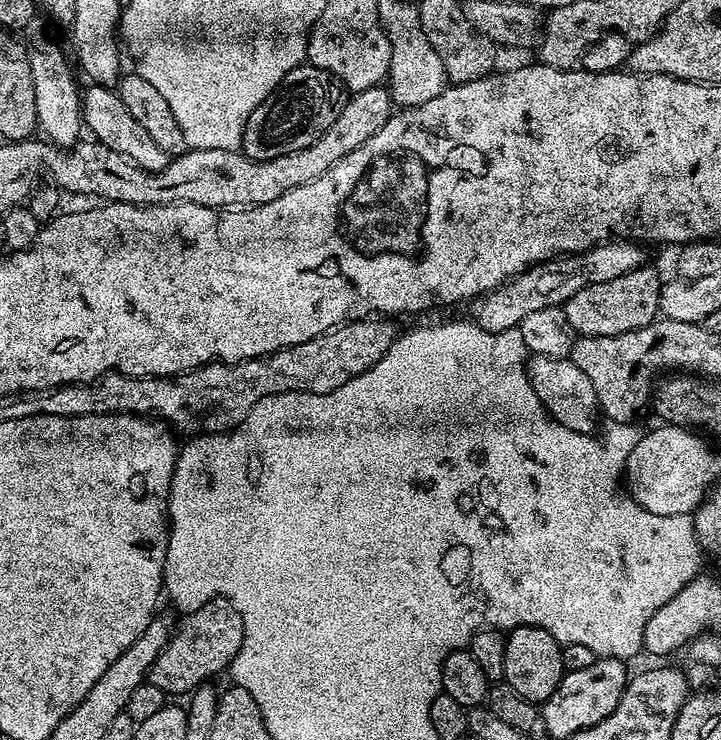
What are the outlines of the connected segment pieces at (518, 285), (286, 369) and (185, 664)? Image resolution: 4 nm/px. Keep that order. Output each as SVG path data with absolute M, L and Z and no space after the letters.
M613 238L586 249L585 252L570 252L567 256L556 256L553 260L543 260L506 280L504 285L493 292L486 292L471 301L471 319L487 332L505 332L519 326L522 318L533 310L558 308L568 301L578 290L598 282L610 282L618 274L641 267L645 263L644 252L639 243L631 238Z
M388 318L354 320L310 338L310 342L295 344L268 356L242 360L239 364L203 364L200 368L193 368L192 371L182 372L178 376L127 376L121 372L108 372L105 376L87 380L84 384L64 384L60 388L43 388L40 392L17 394L5 403L8 405L5 406L2 416L5 420L13 420L27 416L93 416L107 412L129 412L131 416L155 418L169 425L172 423L178 431L188 432L187 434L230 432L251 414L253 406L262 402L262 398L283 392L326 394L333 392L350 378L370 370L396 340L398 328L392 324L395 323Z
M217 598L208 600L206 606L187 613L184 620L173 631L168 645L154 658L154 666L148 672L147 683L159 686L169 697L187 697L201 684L211 681L220 671L231 665L232 659L244 641L242 614L228 600Z

